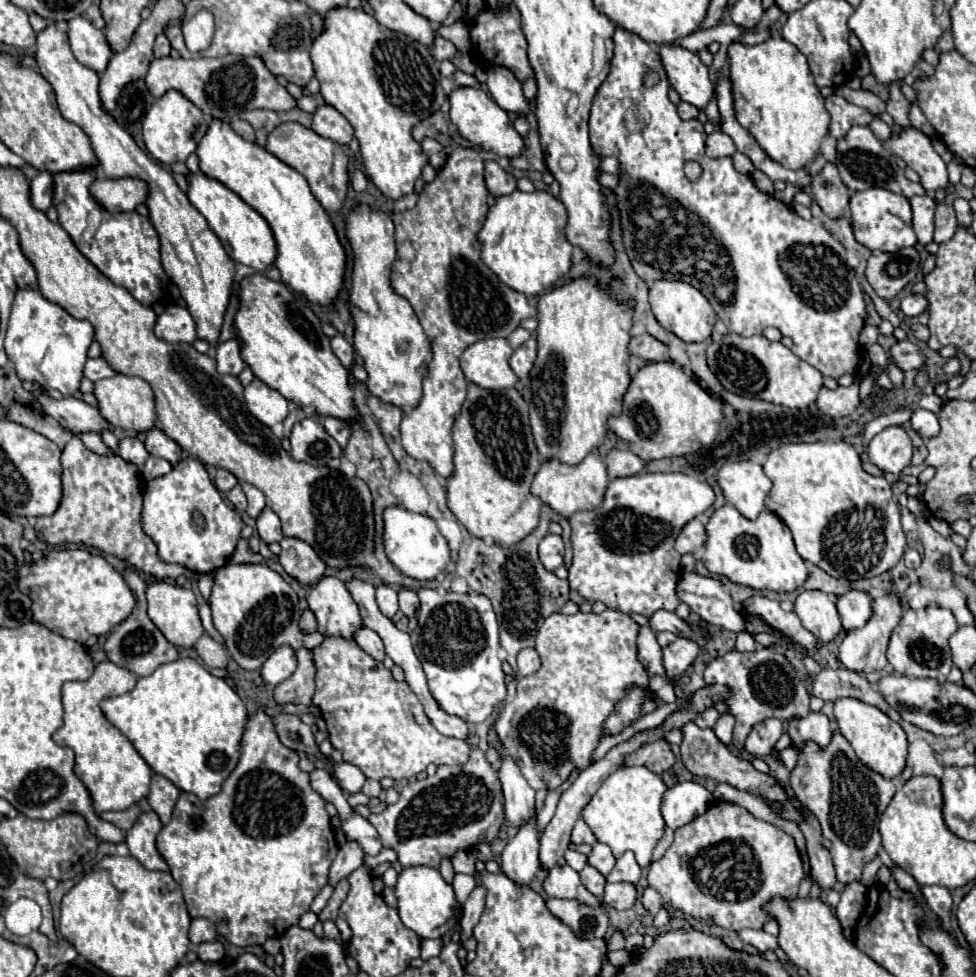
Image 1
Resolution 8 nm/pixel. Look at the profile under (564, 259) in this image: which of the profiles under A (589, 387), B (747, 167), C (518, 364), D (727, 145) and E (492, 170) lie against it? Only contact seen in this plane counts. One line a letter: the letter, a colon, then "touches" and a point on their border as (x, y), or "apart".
A: touches (547, 291)
B: apart
C: apart
D: apart
E: touches (507, 194)

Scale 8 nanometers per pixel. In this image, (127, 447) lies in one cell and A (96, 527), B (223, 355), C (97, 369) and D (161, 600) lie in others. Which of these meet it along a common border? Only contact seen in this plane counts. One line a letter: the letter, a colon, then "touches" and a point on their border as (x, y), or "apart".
A: touches (128, 460)
B: apart
C: apart
D: apart

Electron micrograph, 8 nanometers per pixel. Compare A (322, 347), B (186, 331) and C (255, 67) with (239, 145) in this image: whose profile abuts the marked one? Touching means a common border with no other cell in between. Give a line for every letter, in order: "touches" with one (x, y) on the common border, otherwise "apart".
A: touches (294, 291)
B: apart
C: touches (220, 119)

